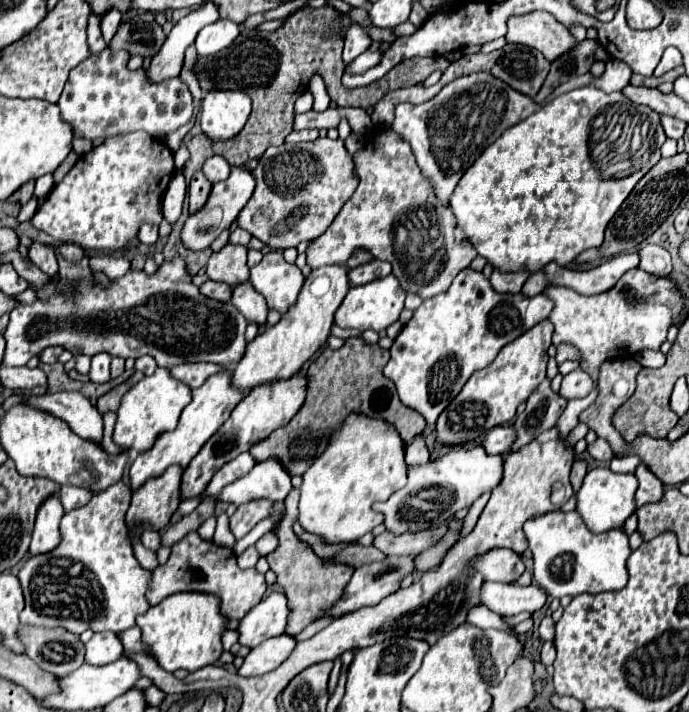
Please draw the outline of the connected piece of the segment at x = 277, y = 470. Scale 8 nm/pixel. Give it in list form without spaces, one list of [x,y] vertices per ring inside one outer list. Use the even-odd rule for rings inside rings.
[[[268,459],[266,463],[258,463],[248,475],[224,487],[216,501],[234,505],[242,505],[256,499],[284,501],[290,489],[290,475],[286,475],[286,471],[282,471],[282,467],[274,463],[274,459]]]

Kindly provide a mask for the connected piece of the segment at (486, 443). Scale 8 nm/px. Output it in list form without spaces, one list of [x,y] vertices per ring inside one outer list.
[[[494,427],[482,441],[482,447],[474,449],[454,449],[438,459],[430,459],[426,465],[408,467],[408,483],[402,491],[396,491],[388,501],[376,503],[374,509],[384,515],[386,531],[394,535],[402,533],[418,533],[424,529],[432,529],[444,525],[454,517],[456,511],[470,507],[482,493],[492,491],[502,479],[504,461],[500,453],[510,449],[514,441],[512,427]]]

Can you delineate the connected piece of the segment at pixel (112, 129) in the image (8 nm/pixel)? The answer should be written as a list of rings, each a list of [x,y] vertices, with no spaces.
[[[104,49],[102,55],[90,55],[74,71],[64,87],[64,93],[58,101],[62,119],[66,119],[74,135],[88,139],[124,135],[126,131],[146,131],[148,135],[172,133],[178,127],[186,125],[194,113],[194,99],[188,87],[176,77],[166,83],[144,83],[142,71],[130,71],[126,67],[130,55],[126,51],[114,53]]]

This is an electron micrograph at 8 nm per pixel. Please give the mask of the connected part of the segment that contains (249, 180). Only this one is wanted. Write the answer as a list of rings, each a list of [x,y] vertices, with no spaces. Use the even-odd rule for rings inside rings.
[[[232,167],[232,173],[226,181],[220,181],[216,185],[212,185],[212,191],[210,191],[210,197],[208,201],[204,203],[204,207],[196,213],[190,213],[190,217],[186,219],[182,231],[180,231],[180,241],[186,249],[190,251],[202,251],[206,247],[210,247],[210,243],[224,231],[228,229],[238,213],[244,209],[244,205],[248,203],[248,199],[252,197],[252,191],[254,191],[254,177],[250,175],[250,171],[244,171],[242,167]]]

